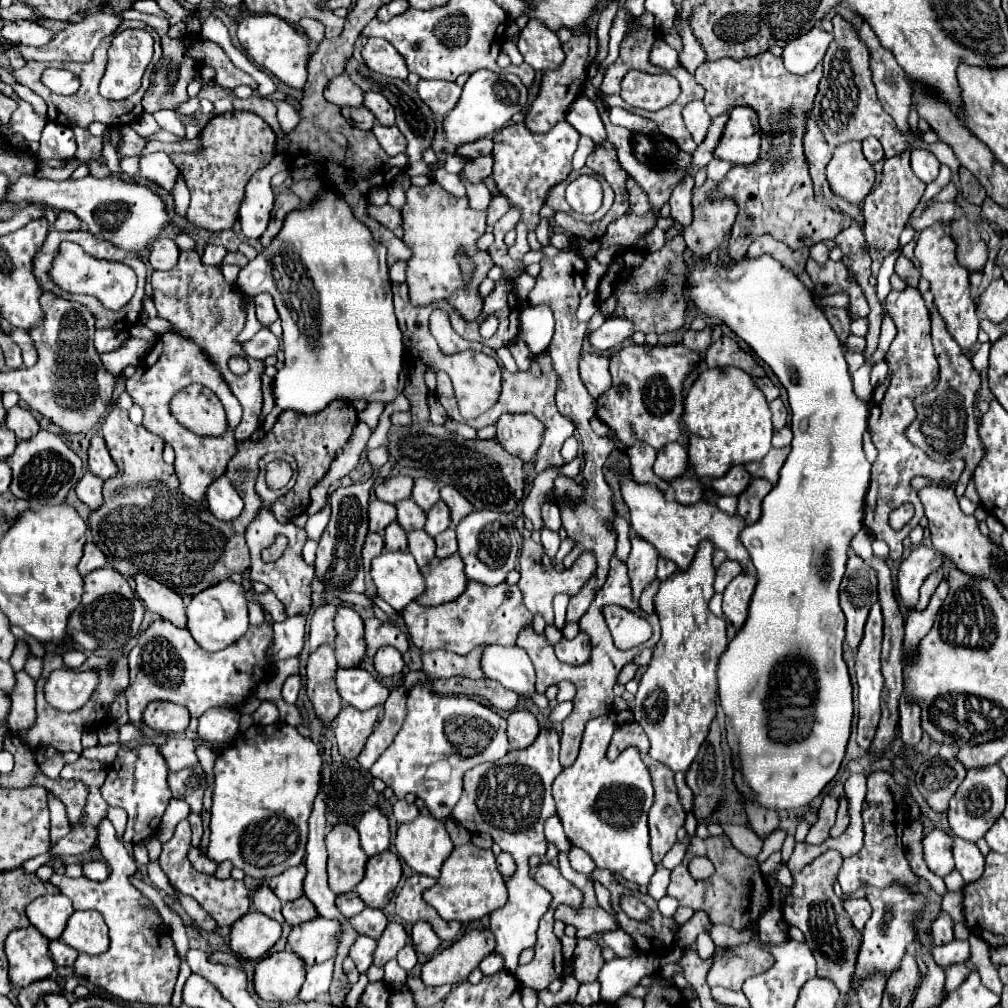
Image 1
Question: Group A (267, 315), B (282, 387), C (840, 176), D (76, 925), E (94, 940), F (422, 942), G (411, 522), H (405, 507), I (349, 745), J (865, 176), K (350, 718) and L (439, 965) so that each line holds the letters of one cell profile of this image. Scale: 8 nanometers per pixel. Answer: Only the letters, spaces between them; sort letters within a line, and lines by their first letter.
A
B
C J
D E
F
G H
I K
L

